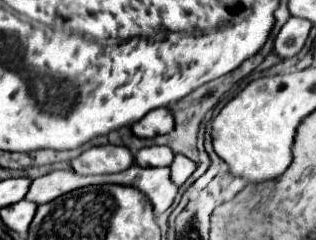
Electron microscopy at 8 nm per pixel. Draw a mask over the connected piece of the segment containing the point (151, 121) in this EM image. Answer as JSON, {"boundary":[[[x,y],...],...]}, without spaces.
{"boundary":[[[158,107],[152,109],[150,113],[146,113],[146,117],[142,117],[142,121],[132,125],[132,133],[136,137],[156,137],[156,135],[164,135],[170,133],[170,129],[174,127],[174,115],[168,107]]]}

